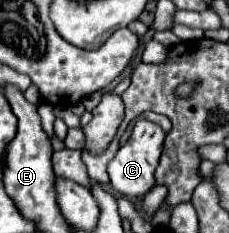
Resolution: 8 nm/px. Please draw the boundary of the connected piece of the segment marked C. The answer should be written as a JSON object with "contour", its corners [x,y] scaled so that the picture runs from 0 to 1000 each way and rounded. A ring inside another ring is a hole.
{"contour":[[[607,515],[572,567],[572,592],[520,635],[511,670],[476,695],[476,764],[485,798],[555,850],[624,850],[668,798],[677,798],[677,721],[712,644],[712,592],[721,567],[642,515]]]}

